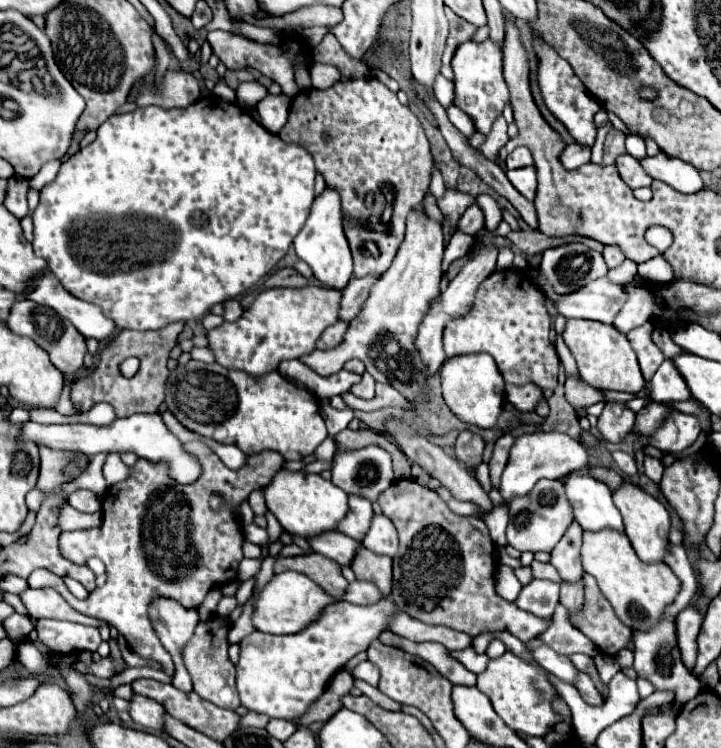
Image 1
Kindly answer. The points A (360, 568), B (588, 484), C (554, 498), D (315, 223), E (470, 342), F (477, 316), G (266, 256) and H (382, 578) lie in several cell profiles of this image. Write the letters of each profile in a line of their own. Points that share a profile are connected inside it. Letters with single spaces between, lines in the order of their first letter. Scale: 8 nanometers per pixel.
A H
B
C
D
E F
G

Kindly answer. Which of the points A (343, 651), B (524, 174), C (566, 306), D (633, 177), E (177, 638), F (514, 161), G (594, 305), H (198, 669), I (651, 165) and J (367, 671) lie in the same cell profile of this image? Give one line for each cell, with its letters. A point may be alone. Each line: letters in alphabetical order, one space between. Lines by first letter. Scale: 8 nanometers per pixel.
A
B
C G
D
E
F
H
I
J

